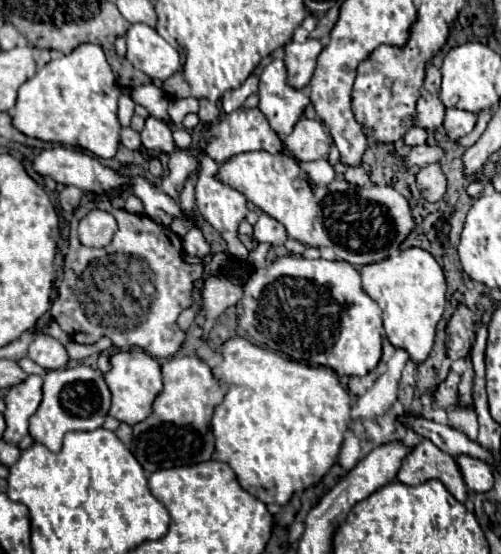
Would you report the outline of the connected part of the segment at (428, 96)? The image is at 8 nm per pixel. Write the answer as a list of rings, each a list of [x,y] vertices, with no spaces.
[[[428,65],[426,79],[424,79],[424,85],[420,91],[422,95],[420,95],[418,107],[416,107],[416,111],[418,111],[416,127],[424,127],[424,129],[432,131],[442,125],[446,107],[442,105],[438,91],[440,91],[440,69],[434,65]]]

